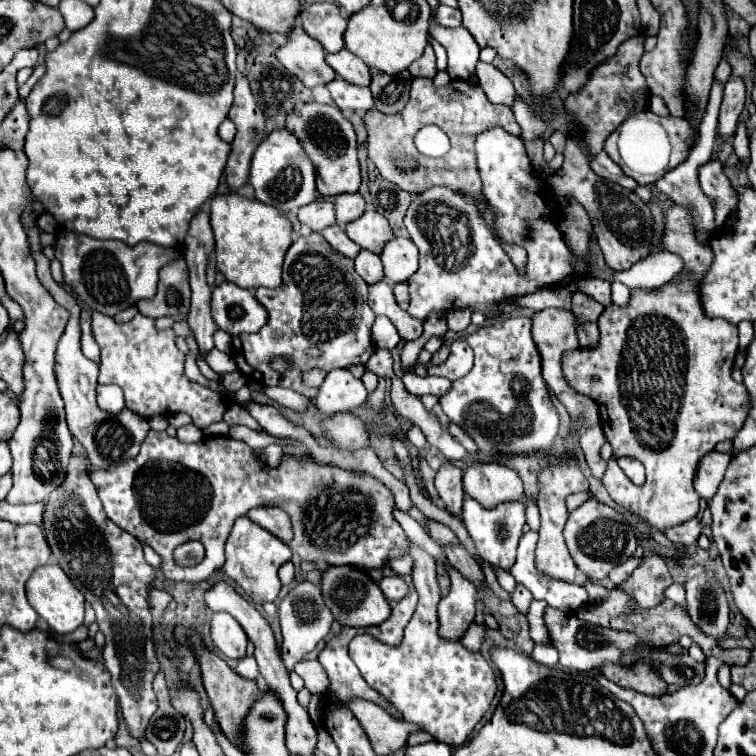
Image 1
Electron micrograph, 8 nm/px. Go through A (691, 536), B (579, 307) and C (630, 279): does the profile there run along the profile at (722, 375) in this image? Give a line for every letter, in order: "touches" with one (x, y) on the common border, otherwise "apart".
A: touches (679, 523)
B: touches (600, 313)
C: touches (675, 255)

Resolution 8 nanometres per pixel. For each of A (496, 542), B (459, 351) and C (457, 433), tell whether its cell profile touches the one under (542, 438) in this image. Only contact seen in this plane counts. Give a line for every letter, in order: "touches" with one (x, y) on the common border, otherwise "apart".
A: apart
B: touches (472, 358)
C: touches (467, 434)

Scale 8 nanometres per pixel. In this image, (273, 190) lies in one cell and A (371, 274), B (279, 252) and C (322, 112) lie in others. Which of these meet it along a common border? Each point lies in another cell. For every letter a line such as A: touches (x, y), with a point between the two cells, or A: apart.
A: apart
B: touches (268, 204)
C: touches (305, 151)

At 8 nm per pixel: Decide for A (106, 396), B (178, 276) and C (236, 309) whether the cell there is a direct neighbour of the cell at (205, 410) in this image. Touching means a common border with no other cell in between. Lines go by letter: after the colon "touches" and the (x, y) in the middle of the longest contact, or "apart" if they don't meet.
A: touches (120, 390)
B: touches (146, 315)
C: apart

